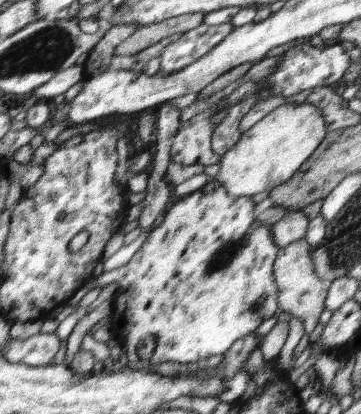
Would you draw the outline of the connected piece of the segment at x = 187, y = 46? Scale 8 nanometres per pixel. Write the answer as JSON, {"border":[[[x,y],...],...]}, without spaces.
{"border":[[[230,23],[217,26],[202,24],[182,34],[176,42],[166,46],[160,55],[162,76],[179,72],[204,57],[204,54],[219,44],[232,30]]]}

